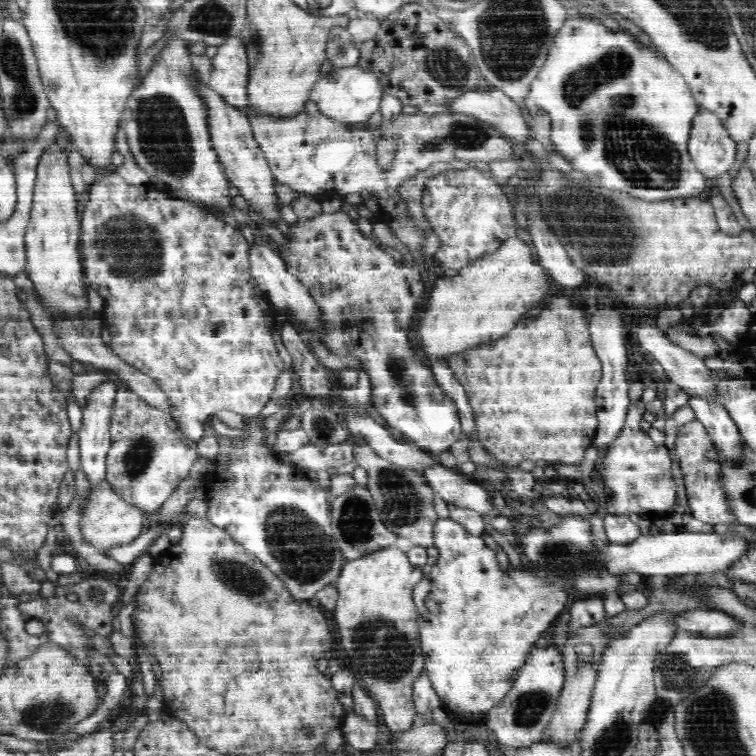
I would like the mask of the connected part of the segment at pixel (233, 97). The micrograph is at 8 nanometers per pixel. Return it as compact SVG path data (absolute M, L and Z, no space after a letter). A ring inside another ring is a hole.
M231 36L218 46L218 54L211 60L211 74L206 82L211 91L218 92L227 104L244 110L248 106L249 71L246 45L240 36Z

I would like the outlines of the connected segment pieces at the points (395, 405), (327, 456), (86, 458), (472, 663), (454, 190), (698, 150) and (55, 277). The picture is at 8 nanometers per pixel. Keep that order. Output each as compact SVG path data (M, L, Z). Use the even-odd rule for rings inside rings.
M342 209L334 213L322 213L313 219L298 220L295 224L290 225L288 230L286 229L286 232L289 233L287 244L280 246L274 245L274 247L280 255L280 258L286 262L287 271L298 277L298 280L306 287L310 296L315 300L317 307L320 308L321 323L324 325L322 326L324 336L321 338L323 344L326 345L332 354L336 354L336 356L342 356L344 354L344 356L356 358L360 362L360 370L366 370L370 378L371 402L375 405L376 412L380 416L383 416L391 427L399 430L406 440L416 443L421 449L430 452L434 456L438 456L438 452L449 450L450 446L463 434L461 431L461 420L454 401L440 389L440 385L434 379L432 369L426 367L426 364L416 355L414 347L410 343L412 326L414 326L414 314L418 312L417 304L419 300L422 300L422 296L424 296L424 283L420 279L412 278L411 265L407 265L406 263L401 263L400 265L388 252L384 251L384 246L374 241L374 239L372 240L362 235L356 223L356 216L352 217L350 214L344 213Z
M351 435L342 444L332 444L324 448L308 442L308 444L304 444L304 446L301 446L294 452L277 453L276 457L279 462L283 462L290 467L303 470L311 468L325 475L328 468L346 466L346 464L350 464L355 459L352 445L356 442L358 442L356 436Z
M113 381L102 382L88 395L86 406L82 411L82 424L77 432L79 435L79 453L81 456L81 468L92 485L96 485L105 479L107 473L107 456L111 446L110 436L110 412L111 405L119 389Z
M444 518L436 520L434 535L434 547L436 550L440 550L440 560L436 560L433 570L429 574L425 574L413 591L413 602L415 603L416 610L420 614L419 635L425 661L425 670L427 678L430 679L431 686L434 687L438 696L440 696L440 700L442 701L440 707L444 709L446 714L452 720L459 718L465 720L465 722L469 722L470 725L478 725L478 722L482 722L482 716L487 714L492 707L496 707L509 693L514 681L521 672L521 668L529 660L529 652L535 647L534 642L540 638L540 634L548 626L553 626L552 622L562 612L562 608L564 608L564 604L566 604L566 600L570 596L568 579L572 582L572 578L568 574L564 574L564 572L554 573L554 571L542 571L539 568L533 568L533 570L514 570L512 568L510 574L500 572L500 566L496 562L496 556L494 556L494 552L484 543L483 538L474 537L473 534L466 533L466 530L454 522L454 520L444 520Z
M470 166L464 170L453 169L440 173L426 182L424 198L421 201L426 220L440 239L440 248L434 254L435 259L447 273L458 272L477 258L493 254L494 251L500 250L506 240L516 237L517 223L514 219L513 207L491 171L482 172Z
M700 109L691 124L687 142L691 159L706 179L716 179L734 164L736 142L729 136L721 118Z
M54 143L53 147L46 147L45 152L42 153L42 156L39 158L39 163L36 169L36 184L34 184L33 191L33 205L31 208L31 215L29 218L29 223L27 224L26 232L25 232L25 247L26 247L26 267L25 273L28 278L34 282L34 288L40 292L40 296L44 298L44 302L46 302L46 306L54 312L54 314L66 314L66 319L57 319L57 320L66 320L72 321L73 319L78 318L76 312L82 312L82 310L86 310L88 308L88 298L86 295L88 294L68 294L68 292L87 292L86 286L84 286L84 265L81 258L80 244L81 244L81 220L78 218L78 201L76 201L76 192L74 191L74 186L72 186L72 180L70 177L70 171L66 170L66 158L63 158L62 151L58 150L60 146Z

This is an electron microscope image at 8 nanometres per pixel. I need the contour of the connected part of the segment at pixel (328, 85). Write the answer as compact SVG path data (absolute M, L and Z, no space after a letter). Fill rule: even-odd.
M354 66L332 69L326 76L320 77L312 88L311 99L321 114L346 125L360 125L380 109L382 95L380 80L372 72Z

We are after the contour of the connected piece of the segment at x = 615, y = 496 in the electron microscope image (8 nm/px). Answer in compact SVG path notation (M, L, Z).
M641 399L636 403L631 403L627 412L626 420L619 437L602 453L597 462L594 477L600 481L608 492L606 496L606 512L607 514L616 514L618 516L626 516L629 514L640 514L647 512L654 516L668 512L674 504L676 504L676 482L672 477L670 456L666 454L665 445L656 446L654 441L650 439L647 432L640 427L642 416L644 416L645 404Z

